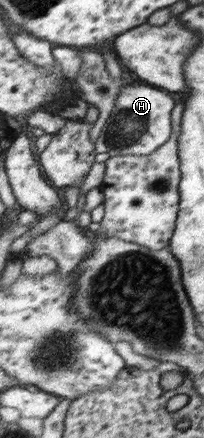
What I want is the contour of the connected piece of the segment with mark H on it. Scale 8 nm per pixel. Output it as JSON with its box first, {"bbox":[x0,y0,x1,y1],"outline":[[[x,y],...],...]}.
{"bbox":[95,84,177,156],"outline":[[[126,84],[117,97],[115,110],[112,111],[98,141],[95,143],[97,153],[109,156],[151,155],[163,147],[173,135],[171,117],[177,104],[172,93],[147,84]]]}

